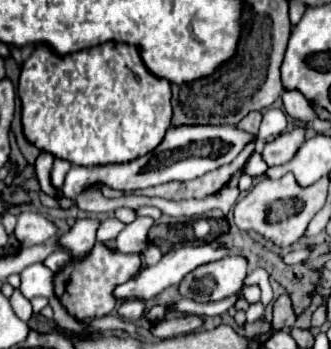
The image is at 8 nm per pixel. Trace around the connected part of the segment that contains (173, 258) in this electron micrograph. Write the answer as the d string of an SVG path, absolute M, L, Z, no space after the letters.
M185 244L185 246L181 246L181 248L175 248L175 250L167 252L155 266L147 266L147 268L143 268L137 276L133 276L131 280L127 280L127 282L115 286L115 288L113 288L113 296L115 296L117 300L129 300L129 298L133 298L133 300L135 300L135 298L137 298L137 300L149 300L149 298L157 296L159 292L163 292L167 286L179 284L181 278L183 278L185 274L189 274L191 270L195 270L197 266L207 264L207 262L213 262L213 260L219 260L219 258L223 258L225 254L227 254L227 250L225 250L225 248L219 248L217 244L201 244L201 246L197 246L197 244Z

